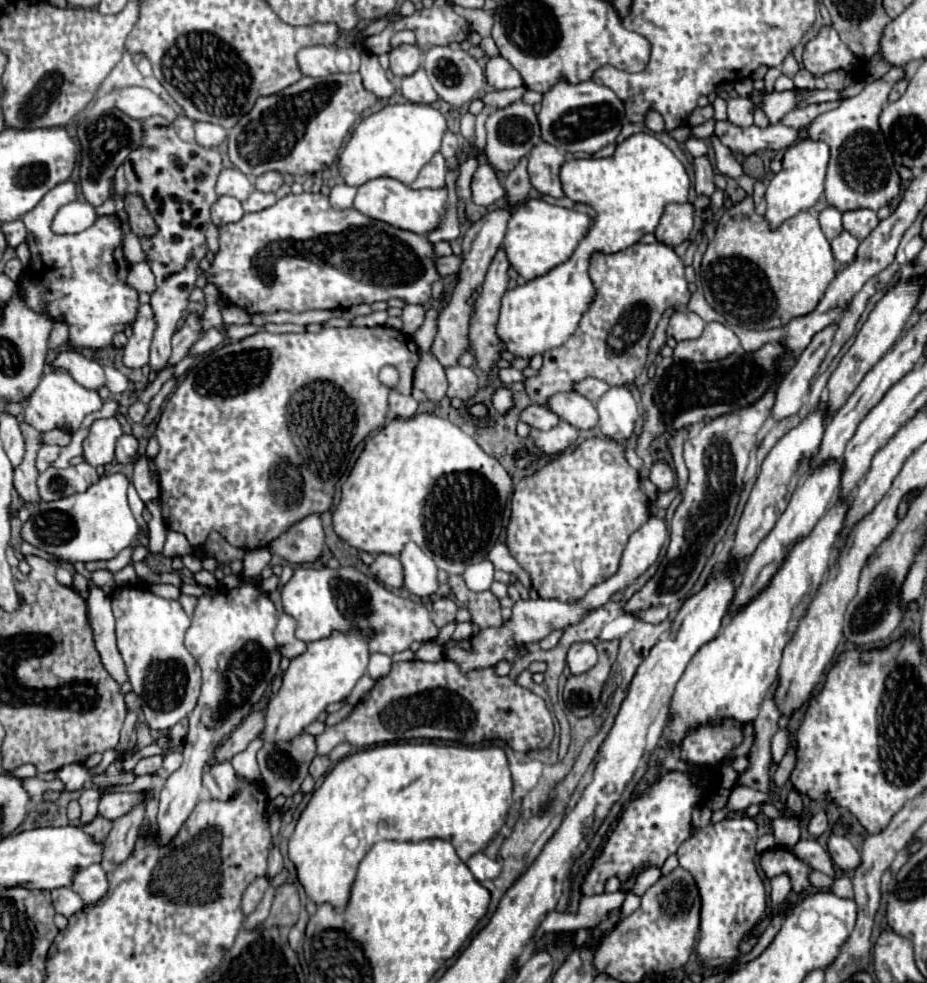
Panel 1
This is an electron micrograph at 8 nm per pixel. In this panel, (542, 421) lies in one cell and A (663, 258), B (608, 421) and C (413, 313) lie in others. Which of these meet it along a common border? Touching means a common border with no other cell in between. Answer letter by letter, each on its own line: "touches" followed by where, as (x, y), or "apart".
A: touches (538, 403)
B: apart
C: apart

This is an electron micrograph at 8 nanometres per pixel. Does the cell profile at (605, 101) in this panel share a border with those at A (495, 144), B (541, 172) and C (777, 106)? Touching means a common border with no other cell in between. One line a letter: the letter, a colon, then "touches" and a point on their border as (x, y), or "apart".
A: touches (539, 127)
B: touches (555, 147)
C: apart

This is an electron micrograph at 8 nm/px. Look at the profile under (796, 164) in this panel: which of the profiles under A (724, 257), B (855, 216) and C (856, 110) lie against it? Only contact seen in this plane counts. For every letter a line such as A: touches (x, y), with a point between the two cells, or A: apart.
A: touches (782, 221)
B: apart
C: touches (828, 161)

